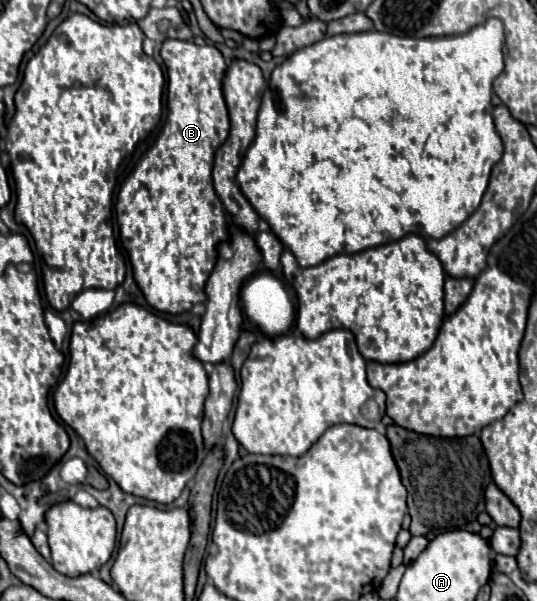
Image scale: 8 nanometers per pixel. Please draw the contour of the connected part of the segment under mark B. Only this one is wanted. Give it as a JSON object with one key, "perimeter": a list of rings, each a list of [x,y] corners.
{"perimeter":[[[165,40],[161,58],[167,66],[167,122],[155,144],[141,156],[131,176],[123,182],[117,194],[115,214],[121,244],[129,252],[135,282],[147,304],[159,312],[181,314],[205,302],[203,288],[217,260],[217,244],[229,238],[225,208],[215,194],[211,178],[215,150],[229,132],[229,116],[221,92],[221,76],[227,64],[215,46],[197,46],[192,40]]]}

